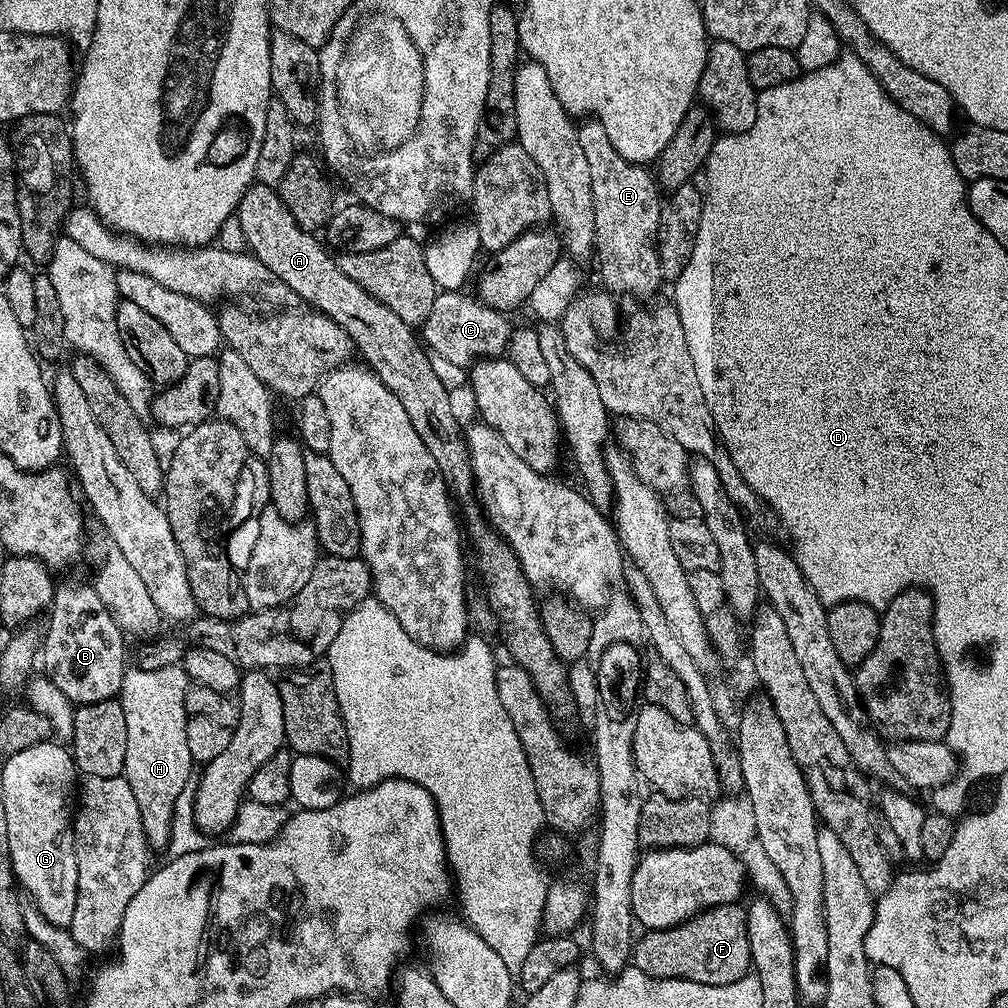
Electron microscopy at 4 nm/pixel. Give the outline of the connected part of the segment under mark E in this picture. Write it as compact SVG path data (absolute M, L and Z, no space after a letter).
M595 118L585 119L577 127L576 133L578 134L578 142L582 146L582 155L586 157L586 163L590 169L590 194L594 194L594 228L596 230L596 251L594 256L597 261L600 259L600 276L604 279L603 287L620 298L623 298L623 296L652 296L659 290L660 284L662 285L660 255L656 245L656 241L660 238L662 192L657 185L655 175L645 165L635 164L626 158L622 158L622 154L618 154L618 150L614 150L614 142L610 142L610 137L606 135L606 126L602 126L599 120Z

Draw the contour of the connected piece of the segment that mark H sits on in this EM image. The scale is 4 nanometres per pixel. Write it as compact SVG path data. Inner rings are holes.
M179 664L166 666L160 670L132 666L124 673L124 682L118 697L122 710L126 710L126 762L123 777L128 781L130 790L134 790L134 798L142 814L142 830L148 839L149 849L152 850L167 849L171 845L172 822L182 800L180 795L183 794L184 787L192 776L192 768L194 769L190 745L186 742L189 714L184 705L184 693L189 687L188 672Z

